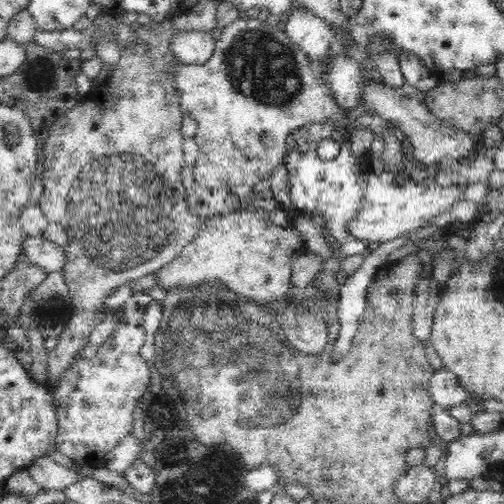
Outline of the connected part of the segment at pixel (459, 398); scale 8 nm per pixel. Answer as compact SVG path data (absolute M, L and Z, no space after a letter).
M437 370L431 378L429 387L434 402L443 410L454 408L455 406L471 403L472 396L461 384L453 372L449 370Z

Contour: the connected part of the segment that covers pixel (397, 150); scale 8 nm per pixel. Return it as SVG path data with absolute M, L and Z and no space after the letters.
M366 113L354 119L356 129L368 128L382 137L384 148L381 160L383 160L386 168L380 175L376 175L374 172L370 174L366 189L362 194L361 206L356 210L353 218L345 224L345 233L349 237L356 238L358 242L364 242L367 247L372 244L380 246L396 240L400 236L425 228L435 217L440 216L445 211L450 211L457 201L464 200L478 205L484 204L488 190L491 188L487 180L462 187L436 186L436 184L434 186L422 186L422 184L414 183L405 174L399 134L384 129L385 124L386 120L374 113Z

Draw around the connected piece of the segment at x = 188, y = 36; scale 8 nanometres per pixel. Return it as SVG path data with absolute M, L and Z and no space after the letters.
M186 31L172 39L171 49L180 62L201 65L212 58L215 44L216 40L212 37L212 33Z

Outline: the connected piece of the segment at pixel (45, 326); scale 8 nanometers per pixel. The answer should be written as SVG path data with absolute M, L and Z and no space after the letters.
M62 271L48 273L32 294L32 323L44 338L59 338L72 314L72 299Z

